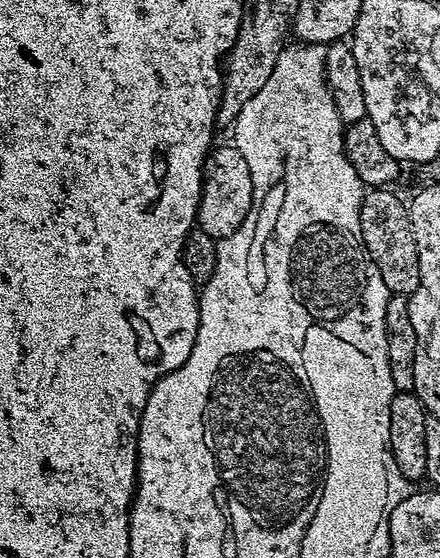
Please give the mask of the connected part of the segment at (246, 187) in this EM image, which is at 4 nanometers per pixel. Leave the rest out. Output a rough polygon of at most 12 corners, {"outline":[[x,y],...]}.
{"outline":[[230,143],[203,164],[197,227],[222,238],[255,200],[249,162]]}

